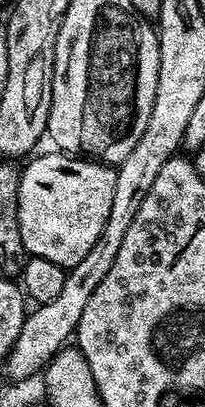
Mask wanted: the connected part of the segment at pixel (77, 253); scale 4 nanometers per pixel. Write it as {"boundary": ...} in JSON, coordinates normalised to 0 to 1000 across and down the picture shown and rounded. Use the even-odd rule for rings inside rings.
{"boundary":[[[244,373],[195,388],[156,386],[93,430],[93,499],[83,541],[102,560],[102,600],[122,600],[137,627],[200,639],[259,639],[259,649],[341,658],[395,649],[410,629],[434,629],[434,609],[473,600],[512,541],[532,541],[532,509],[551,504],[551,452],[561,418],[478,393],[429,393],[405,383],[351,383],[302,373]]]}

